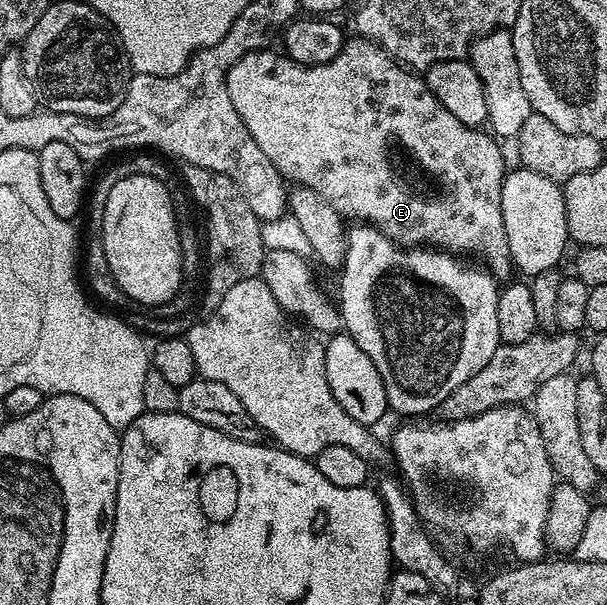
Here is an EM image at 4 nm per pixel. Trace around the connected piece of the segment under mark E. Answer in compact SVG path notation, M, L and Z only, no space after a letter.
M348 39L337 56L324 64L308 66L290 60L286 54L280 54L278 51L275 53L260 50L245 54L227 71L227 89L229 99L233 102L233 110L241 114L241 122L245 122L249 134L253 134L253 142L257 142L257 146L265 150L265 158L269 158L269 162L277 166L284 181L309 190L317 190L317 194L321 194L321 198L325 198L325 202L329 202L329 206L333 206L340 216L348 221L366 222L400 246L430 246L432 249L452 254L479 252L486 271L490 272L496 281L510 281L513 265L509 254L509 238L505 238L505 218L501 218L501 186L507 177L509 164L503 161L503 152L499 149L500 141L482 127L470 128L465 126L465 122L457 122L457 118L453 118L453 114L449 114L449 110L445 110L445 106L437 102L426 79L400 64L384 48L378 48L372 40L354 39Z

